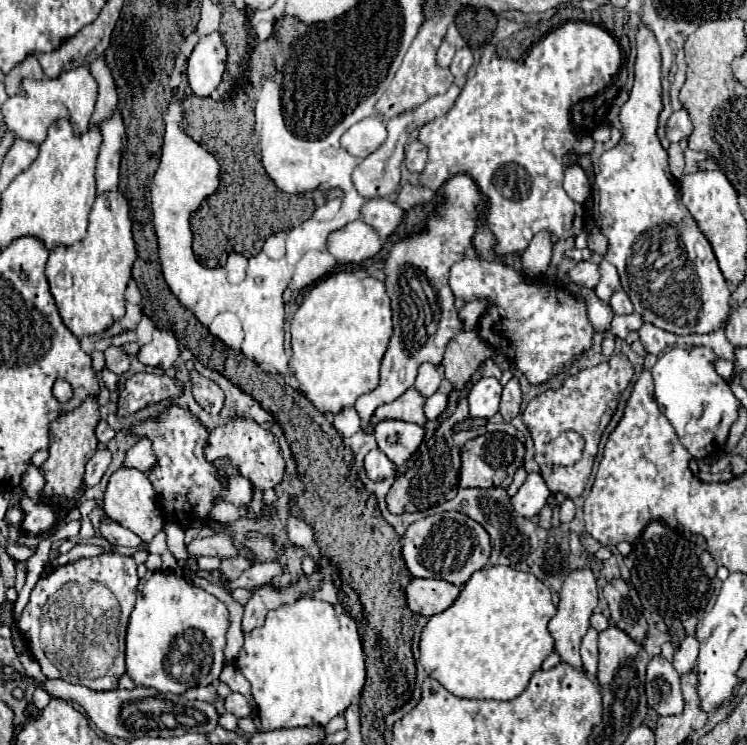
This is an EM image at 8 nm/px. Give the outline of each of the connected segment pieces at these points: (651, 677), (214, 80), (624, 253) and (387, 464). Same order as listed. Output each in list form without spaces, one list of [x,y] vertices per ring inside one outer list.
[[[657,655],[647,667],[647,701],[659,715],[679,715],[683,711],[683,695],[679,687],[679,673],[673,665]]]
[[[219,33],[199,41],[187,61],[187,79],[195,95],[209,97],[221,83],[225,71],[225,45]]]
[[[641,25],[639,27],[639,33],[637,33],[637,61],[635,61],[635,83],[633,83],[633,91],[629,95],[629,101],[621,107],[621,123],[623,123],[623,135],[621,135],[621,141],[605,151],[599,159],[599,175],[595,177],[595,185],[599,189],[599,211],[601,211],[601,233],[607,237],[607,253],[605,253],[605,259],[617,267],[619,271],[619,277],[621,277],[621,287],[625,289],[627,285],[627,295],[633,303],[633,309],[635,313],[641,315],[643,321],[649,321],[653,323],[655,327],[659,329],[665,329],[665,331],[671,331],[671,333],[677,333],[677,335],[691,335],[691,333],[711,333],[719,327],[725,325],[725,321],[729,319],[729,313],[731,313],[731,293],[729,293],[729,287],[725,283],[725,277],[723,273],[719,271],[719,265],[717,265],[717,259],[715,259],[715,253],[711,249],[711,243],[705,239],[705,235],[701,235],[701,229],[697,227],[697,221],[693,219],[693,215],[689,213],[689,209],[681,203],[681,191],[679,191],[679,183],[677,179],[671,175],[669,171],[669,163],[667,163],[667,151],[661,147],[659,139],[657,139],[657,117],[661,113],[661,55],[659,55],[659,45],[653,37],[653,33],[647,29],[647,25]]]
[[[373,449],[365,455],[365,471],[371,481],[383,481],[395,477],[395,463],[391,463],[383,451]]]

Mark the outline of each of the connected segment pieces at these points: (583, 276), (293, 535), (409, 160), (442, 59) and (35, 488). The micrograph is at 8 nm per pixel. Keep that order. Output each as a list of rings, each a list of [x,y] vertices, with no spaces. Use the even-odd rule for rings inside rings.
[[[581,261],[577,263],[573,269],[567,271],[569,275],[569,281],[579,285],[579,287],[595,287],[597,281],[599,281],[599,267],[595,263],[589,263],[589,261]]]
[[[289,517],[285,531],[287,531],[287,541],[291,545],[297,545],[305,551],[313,545],[313,529],[305,521],[301,521],[297,517]]]
[[[413,141],[405,153],[405,165],[409,171],[423,171],[427,163],[427,147],[419,141]]]
[[[443,41],[441,47],[439,47],[439,51],[437,51],[437,63],[439,63],[441,67],[449,67],[453,55],[455,55],[455,47],[449,45],[447,41]]]
[[[31,465],[31,467],[27,469],[27,473],[23,475],[21,487],[25,489],[25,493],[27,493],[33,501],[37,501],[37,499],[39,499],[41,489],[43,489],[43,485],[45,485],[45,479],[43,479],[41,471],[39,471],[35,465]]]

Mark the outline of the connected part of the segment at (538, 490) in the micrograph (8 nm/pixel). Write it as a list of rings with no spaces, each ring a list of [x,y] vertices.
[[[529,473],[525,483],[511,497],[511,503],[519,515],[529,519],[545,507],[547,497],[549,497],[549,489],[547,489],[543,477],[539,473]]]

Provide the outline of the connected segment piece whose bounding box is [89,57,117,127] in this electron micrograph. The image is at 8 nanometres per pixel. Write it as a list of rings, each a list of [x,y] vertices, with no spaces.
[[[103,57],[93,61],[89,65],[89,71],[91,71],[91,75],[95,77],[95,81],[99,85],[99,95],[97,95],[97,103],[95,103],[95,113],[91,117],[91,125],[99,127],[105,119],[109,119],[115,113],[117,93],[115,93],[115,83],[113,83],[111,71],[107,69]]]

